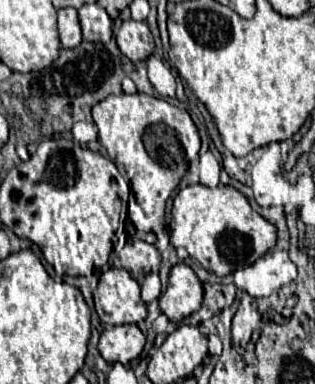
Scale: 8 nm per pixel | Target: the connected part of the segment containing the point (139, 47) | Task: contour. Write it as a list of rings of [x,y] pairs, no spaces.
[[[124,21],[116,35],[116,41],[120,51],[134,63],[148,59],[148,55],[154,51],[154,39],[146,21]]]

